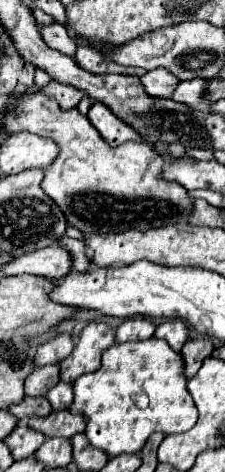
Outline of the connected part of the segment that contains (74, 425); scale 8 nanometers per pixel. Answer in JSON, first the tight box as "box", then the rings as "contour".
{"box":[29,409,85,439],"contour":[[[67,409],[53,411],[49,417],[31,417],[29,427],[43,433],[45,437],[71,439],[77,433],[85,431],[85,419],[81,415],[71,415]]]}

